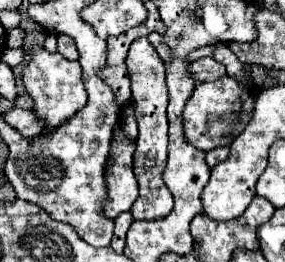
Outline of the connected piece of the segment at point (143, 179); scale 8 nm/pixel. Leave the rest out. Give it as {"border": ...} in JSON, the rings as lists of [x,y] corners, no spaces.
{"border":[[[136,38],[128,50],[126,58],[128,66],[128,78],[132,82],[132,98],[134,98],[134,110],[136,110],[136,122],[138,122],[138,140],[136,140],[136,152],[134,152],[134,174],[138,178],[140,196],[132,204],[130,212],[134,220],[158,220],[166,218],[172,210],[172,194],[168,192],[162,172],[166,168],[168,158],[168,120],[166,120],[166,106],[168,106],[168,88],[164,80],[164,64],[154,50],[154,46],[146,38]]]}

